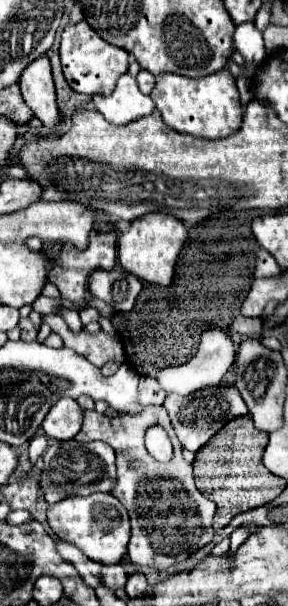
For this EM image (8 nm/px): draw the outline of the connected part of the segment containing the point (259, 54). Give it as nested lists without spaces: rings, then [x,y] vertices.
[[[254,20],[239,25],[235,29],[233,41],[235,41],[235,49],[243,55],[243,61],[245,61],[241,65],[243,69],[257,67],[265,61],[267,51],[265,51],[262,33],[255,28]]]

